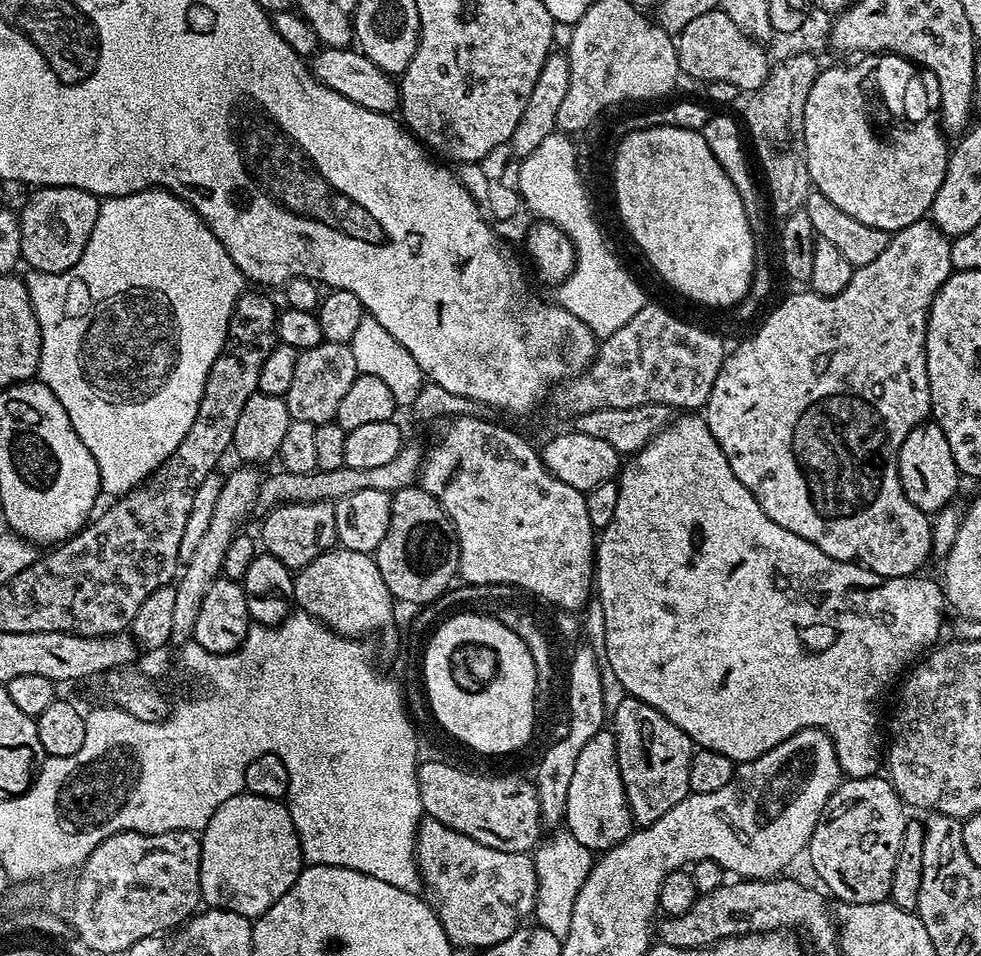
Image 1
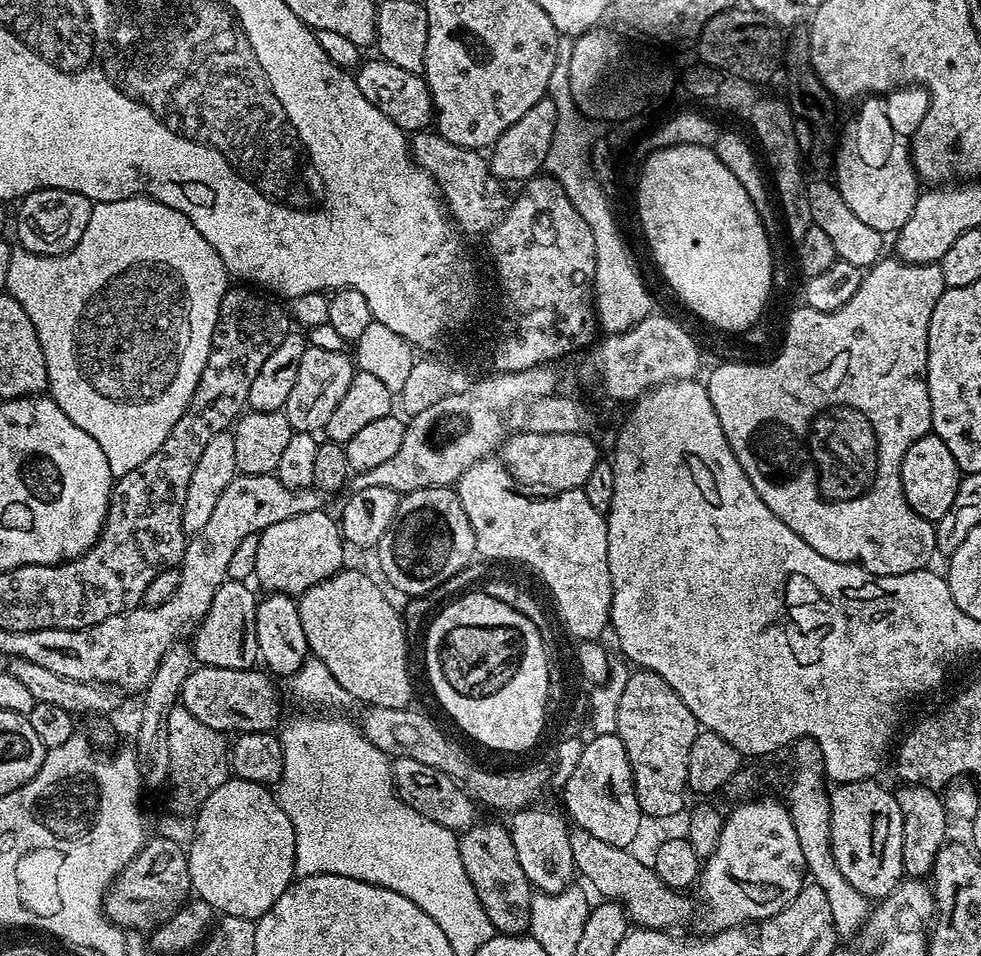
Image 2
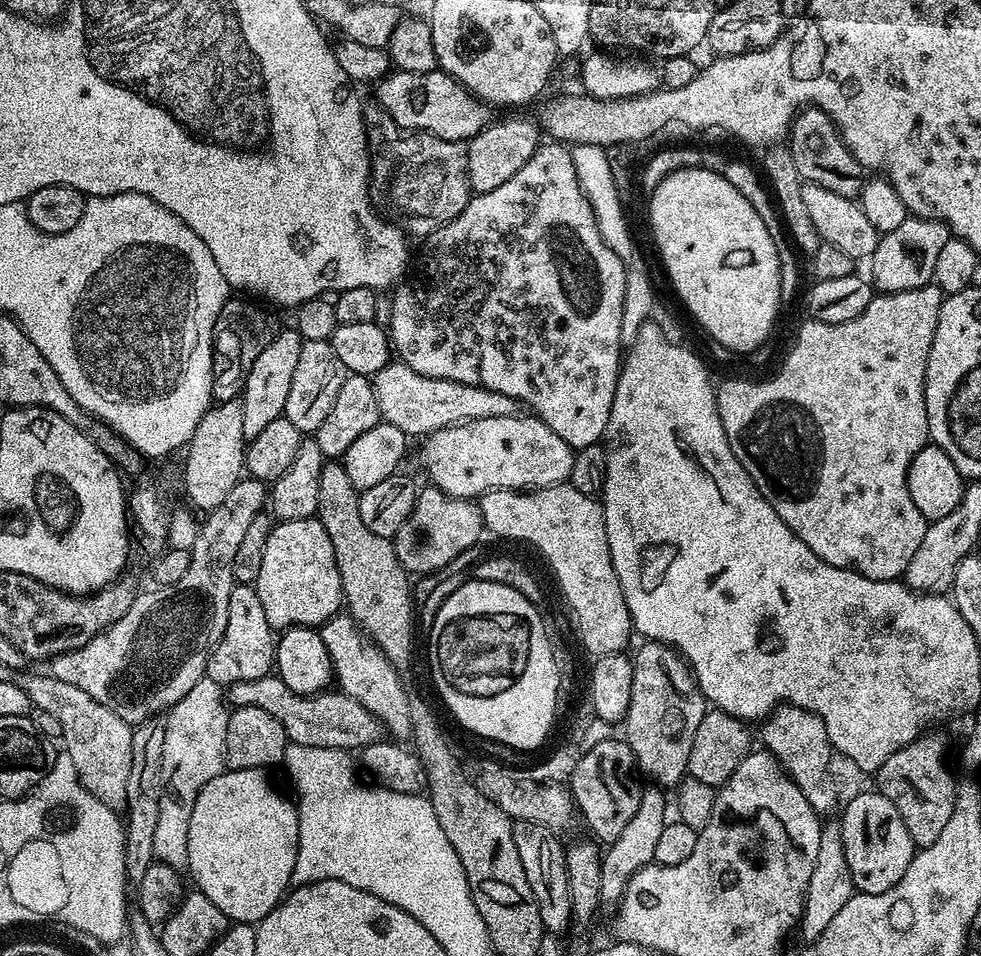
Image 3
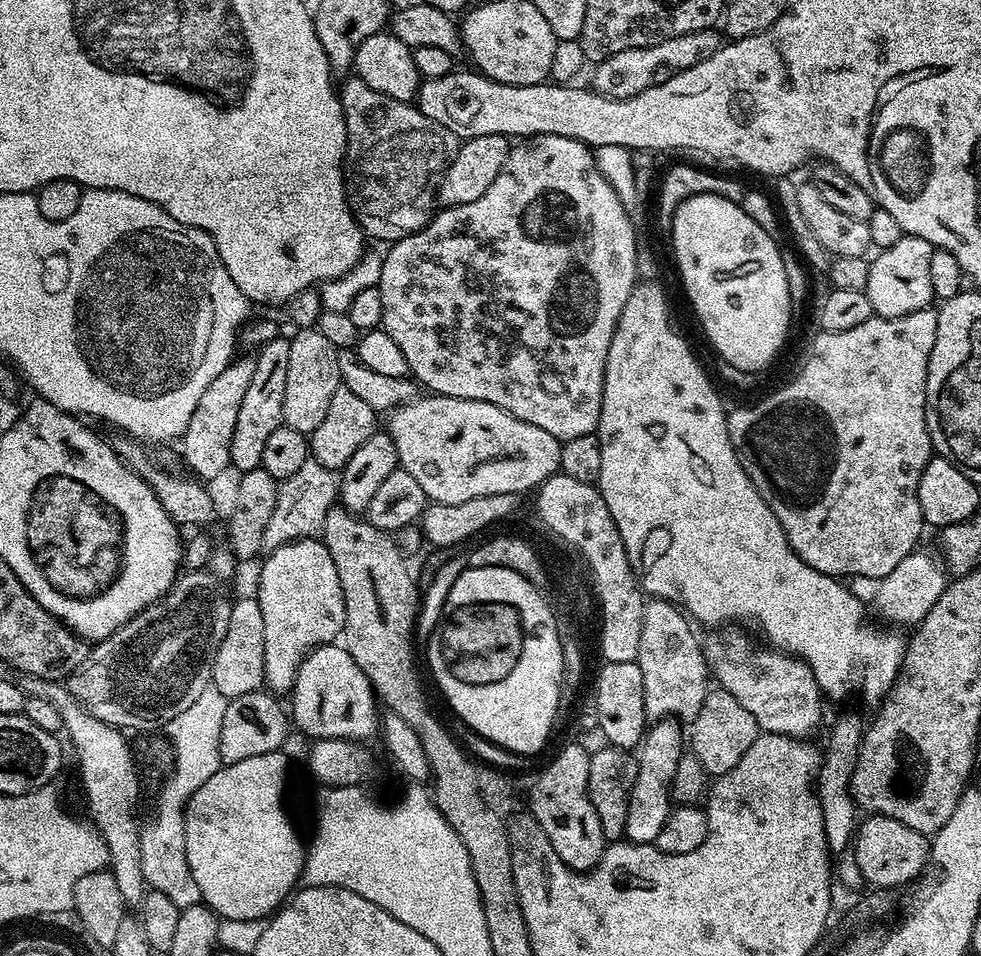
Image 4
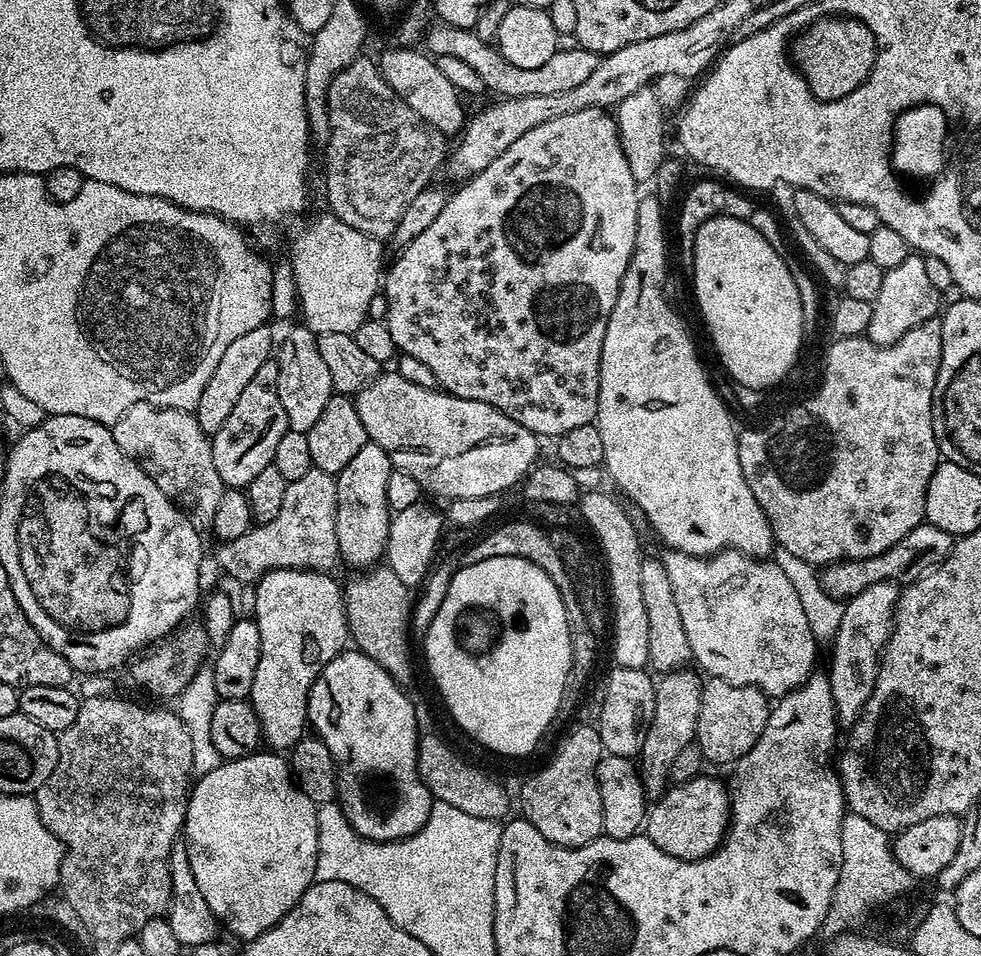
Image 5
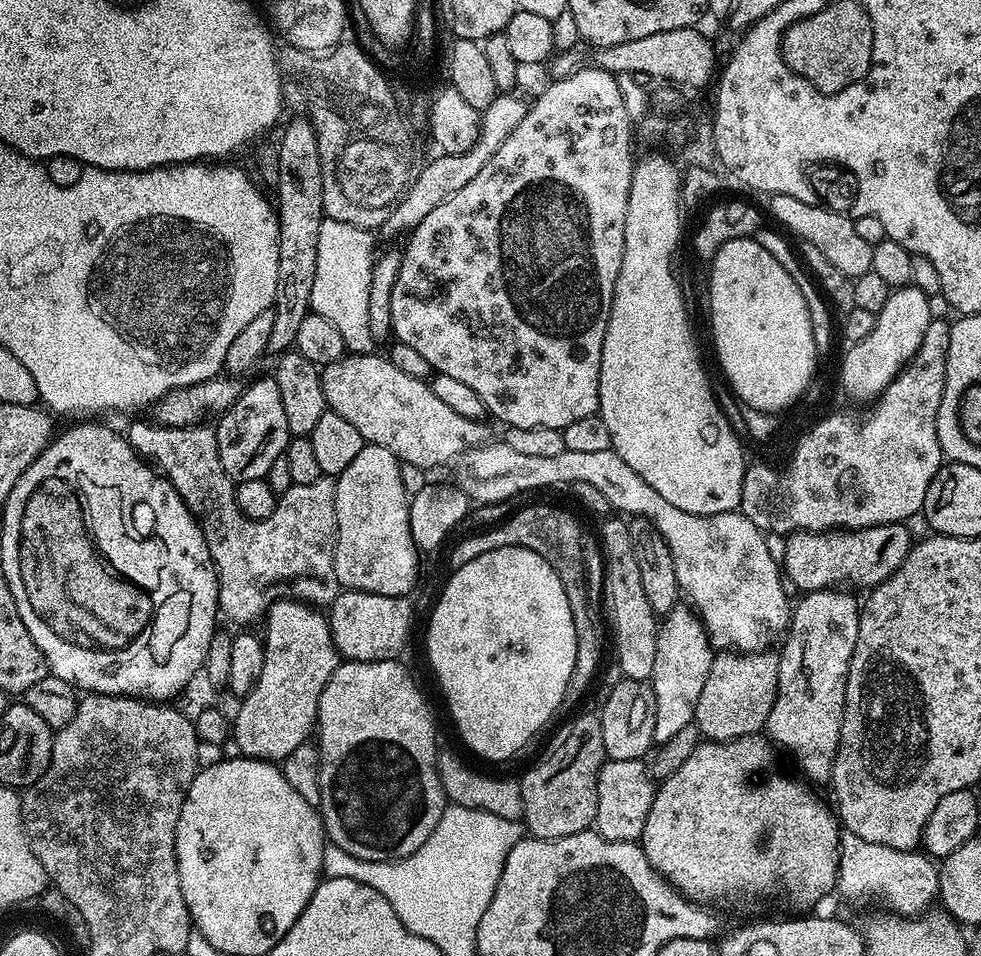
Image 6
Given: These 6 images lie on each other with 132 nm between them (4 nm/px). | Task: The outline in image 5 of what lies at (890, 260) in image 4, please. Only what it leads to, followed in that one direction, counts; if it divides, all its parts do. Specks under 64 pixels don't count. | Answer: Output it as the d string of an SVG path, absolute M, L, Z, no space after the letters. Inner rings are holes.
M910 254L906 262L887 269L882 278L882 290L878 298L872 303L870 326L866 333L867 339L873 344L893 344L902 338L914 326L926 322L929 318L941 311L941 293L934 290L930 277L926 274L926 262L920 254Z

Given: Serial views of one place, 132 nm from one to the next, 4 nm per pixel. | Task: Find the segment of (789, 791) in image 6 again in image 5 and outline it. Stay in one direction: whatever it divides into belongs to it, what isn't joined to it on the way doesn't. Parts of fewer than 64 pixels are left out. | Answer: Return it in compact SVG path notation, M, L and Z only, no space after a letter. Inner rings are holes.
M707 774L695 776L685 784L672 784L651 805L646 817L648 839L666 854L683 860L705 860L715 852L728 834L732 802L729 789L720 780L711 780Z

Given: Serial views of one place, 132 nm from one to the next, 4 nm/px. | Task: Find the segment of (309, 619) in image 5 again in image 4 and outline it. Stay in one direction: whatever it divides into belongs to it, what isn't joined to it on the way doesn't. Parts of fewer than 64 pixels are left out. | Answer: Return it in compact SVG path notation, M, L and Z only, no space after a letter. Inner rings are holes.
M320 538L283 544L271 549L263 560L260 585L254 595L262 606L266 637L264 682L273 693L288 694L305 658L314 649L333 643L344 631L342 582L338 582L334 558L330 558L330 550Z

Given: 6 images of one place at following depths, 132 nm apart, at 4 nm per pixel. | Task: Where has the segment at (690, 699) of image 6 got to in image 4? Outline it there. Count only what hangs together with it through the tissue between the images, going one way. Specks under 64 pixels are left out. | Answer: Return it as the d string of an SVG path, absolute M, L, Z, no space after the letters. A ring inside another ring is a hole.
M675 719L657 720L645 731L638 748L638 774L634 778L634 790L630 794L630 806L626 810L624 836L634 844L655 844L658 834L666 826L674 807L672 783L678 758L686 754L686 732Z

